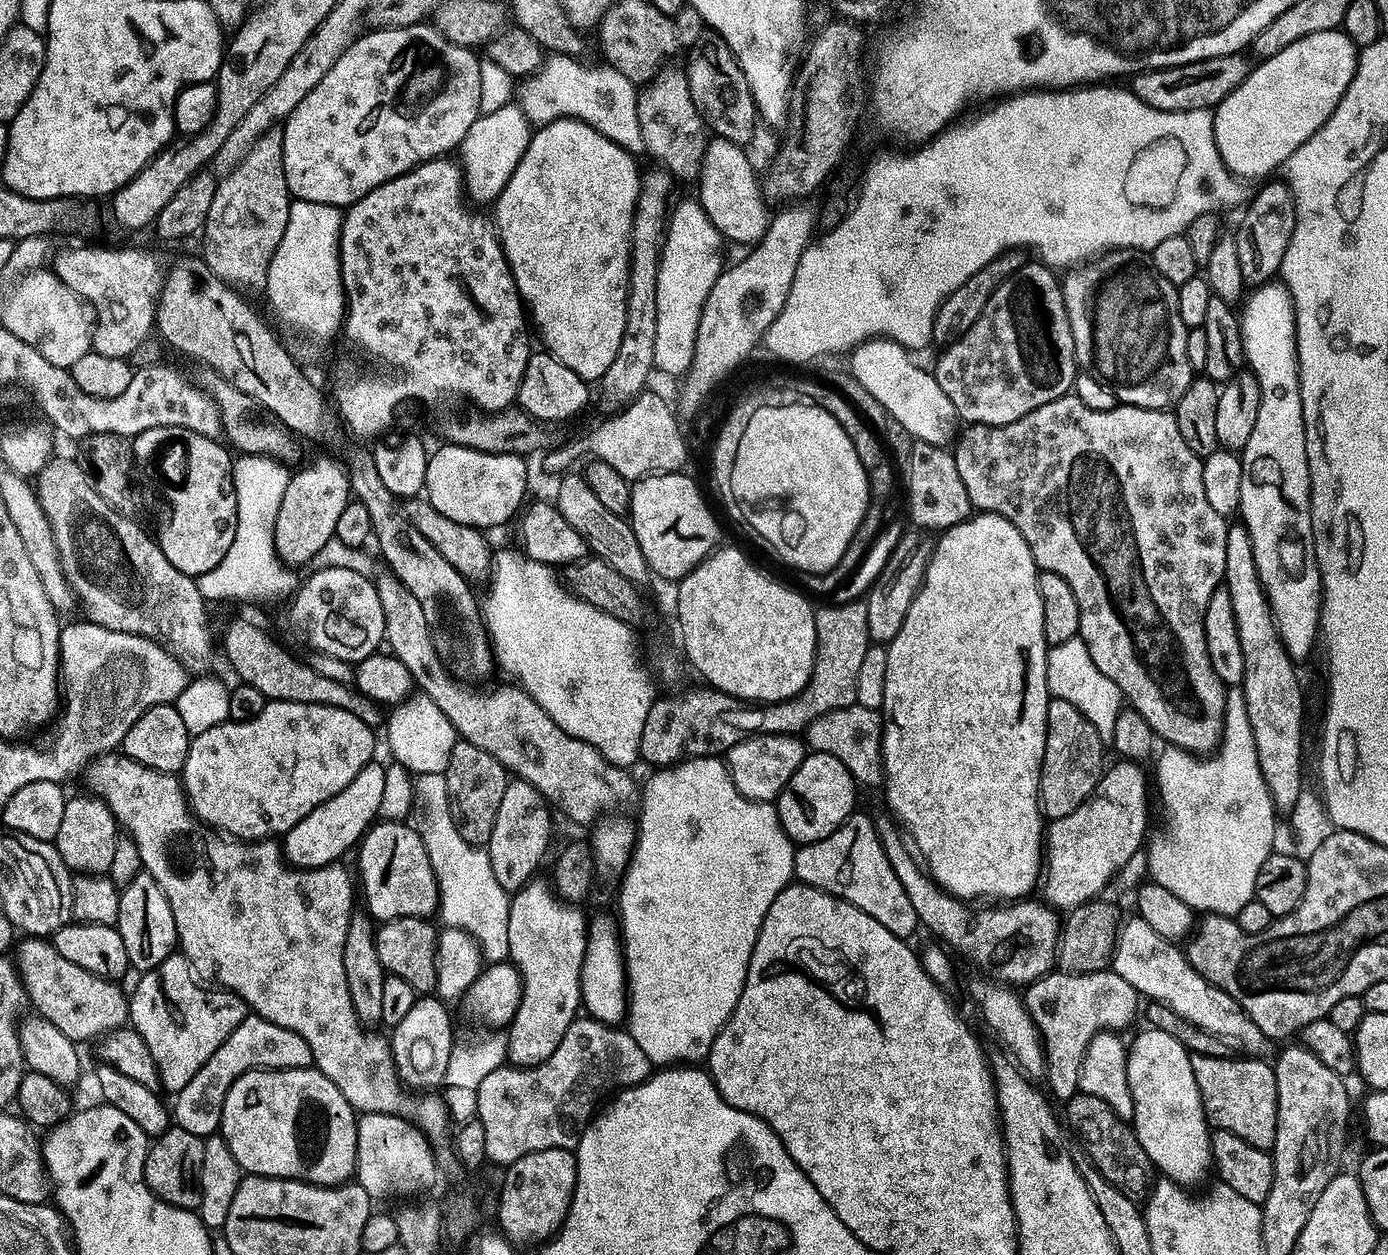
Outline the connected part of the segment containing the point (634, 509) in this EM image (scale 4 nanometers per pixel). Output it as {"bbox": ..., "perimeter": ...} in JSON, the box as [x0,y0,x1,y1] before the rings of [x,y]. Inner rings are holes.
{"bbox":[630,474,721,582],"perimeter":[[[653,474],[637,479],[631,485],[631,490],[630,523],[641,544],[642,554],[648,560],[651,575],[677,582],[684,580],[696,569],[697,564],[712,555],[714,546],[721,543],[719,542],[720,524],[716,521],[715,514],[708,509],[708,504],[704,501],[699,486],[688,477],[688,474]]]}

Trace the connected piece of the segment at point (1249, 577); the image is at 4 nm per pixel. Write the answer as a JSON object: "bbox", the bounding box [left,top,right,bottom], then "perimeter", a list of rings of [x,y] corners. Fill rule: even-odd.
{"bbox":[1226,523,1306,740],"perimeter":[[[1233,523],[1228,535],[1232,537],[1232,566],[1228,569],[1232,579],[1226,582],[1226,591],[1229,595],[1236,592],[1236,598],[1232,601],[1236,627],[1240,630],[1240,645],[1244,647],[1246,672],[1252,676],[1252,684],[1243,684],[1242,692],[1252,692],[1252,700],[1256,700],[1256,708],[1260,708],[1260,716],[1268,716],[1268,720],[1272,720],[1276,736],[1292,736],[1292,740],[1296,740],[1296,736],[1306,736],[1304,688],[1296,673],[1298,664],[1288,655],[1288,649],[1280,639],[1268,594],[1256,569],[1252,539],[1247,528],[1243,523]]]}

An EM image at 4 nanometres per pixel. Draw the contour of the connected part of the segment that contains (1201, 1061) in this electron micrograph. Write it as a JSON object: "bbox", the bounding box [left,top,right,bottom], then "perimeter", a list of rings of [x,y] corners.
{"bbox":[1195,1056,1279,1150],"perimeter":[[[1226,1056],[1195,1057],[1196,1077],[1198,1078],[1200,1092],[1204,1098],[1204,1109],[1208,1113],[1211,1123],[1217,1129],[1230,1131],[1242,1138],[1250,1147],[1272,1150],[1275,1139],[1278,1138],[1279,1124],[1279,1086],[1275,1067],[1260,1058],[1229,1058]]]}

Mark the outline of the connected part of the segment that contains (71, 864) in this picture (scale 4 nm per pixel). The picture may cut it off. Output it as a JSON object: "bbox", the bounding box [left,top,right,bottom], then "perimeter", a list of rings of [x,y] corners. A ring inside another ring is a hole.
{"bbox":[54,794,118,877],"perimeter":[[[96,794],[73,795],[66,806],[66,814],[62,814],[62,830],[54,833],[54,845],[71,873],[79,874],[81,877],[107,877],[110,873],[108,871],[116,864],[116,828],[118,829],[118,821],[107,801]]]}

